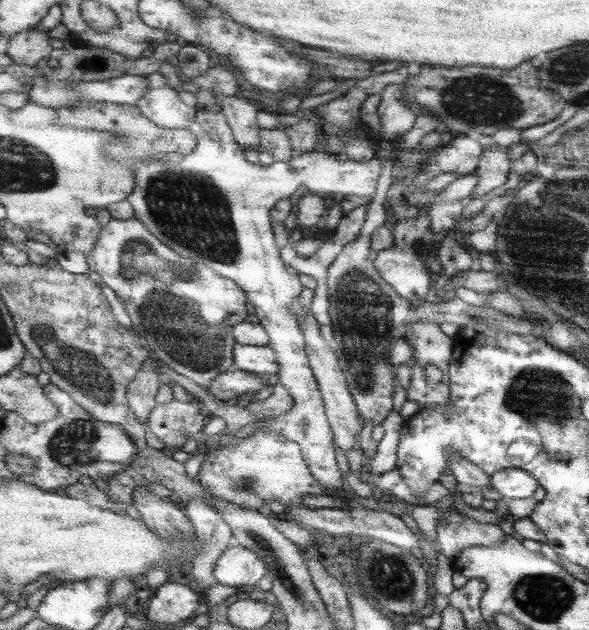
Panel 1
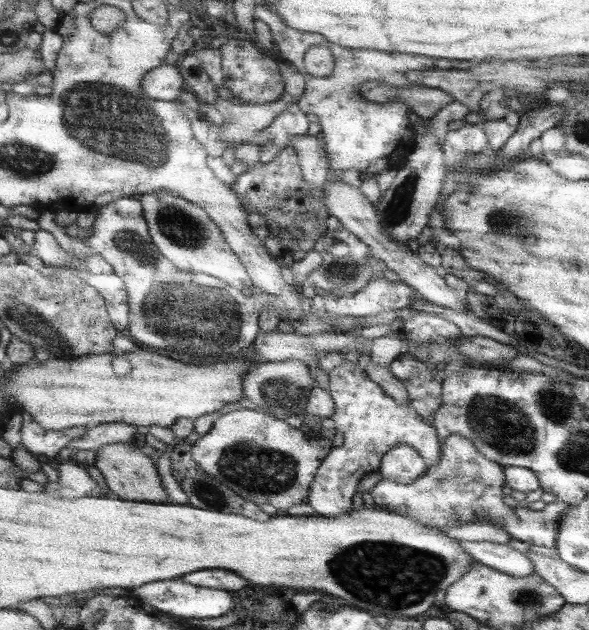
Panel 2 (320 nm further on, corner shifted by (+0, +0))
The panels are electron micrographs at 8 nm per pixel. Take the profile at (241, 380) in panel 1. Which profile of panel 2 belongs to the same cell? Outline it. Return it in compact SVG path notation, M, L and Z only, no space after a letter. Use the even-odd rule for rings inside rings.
M301 360L287 362L265 362L249 370L244 381L244 392L251 403L277 419L303 415L306 416L307 403L315 388L314 368L309 368Z

